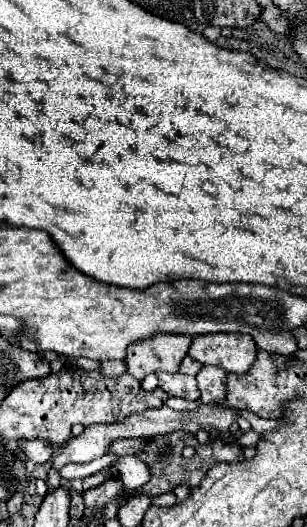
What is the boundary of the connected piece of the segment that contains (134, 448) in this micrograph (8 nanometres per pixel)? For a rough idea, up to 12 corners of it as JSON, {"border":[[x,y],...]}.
{"border":[[146,438],[112,442],[110,452],[118,456],[138,454]]}

